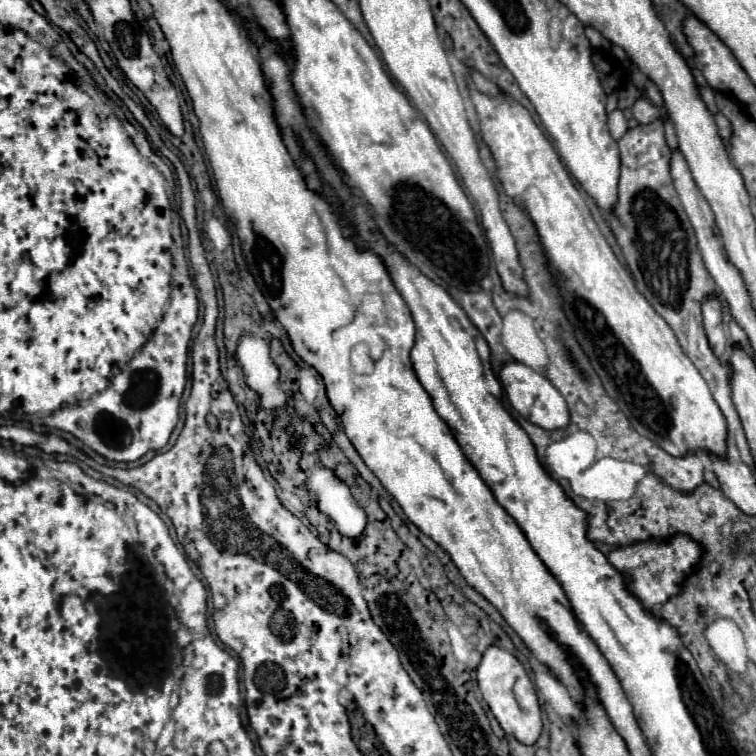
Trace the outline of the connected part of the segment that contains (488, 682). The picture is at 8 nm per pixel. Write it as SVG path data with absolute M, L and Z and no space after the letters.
M490 645L484 651L482 661L476 669L476 679L478 679L482 699L488 703L492 715L496 717L504 733L510 737L516 737L524 745L532 745L542 733L542 711L538 705L536 687L530 681L522 663L506 649Z

